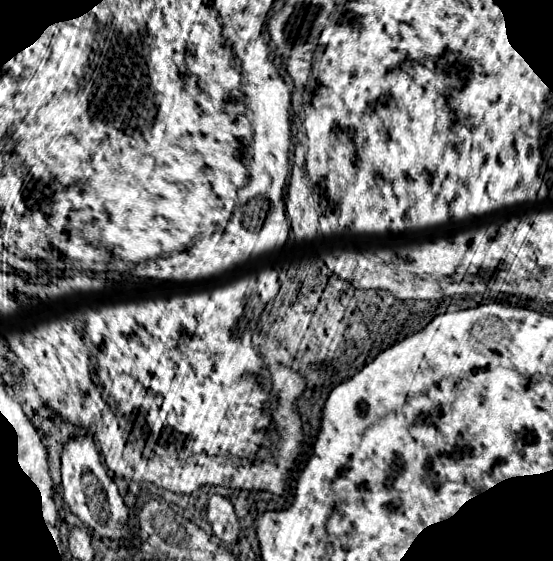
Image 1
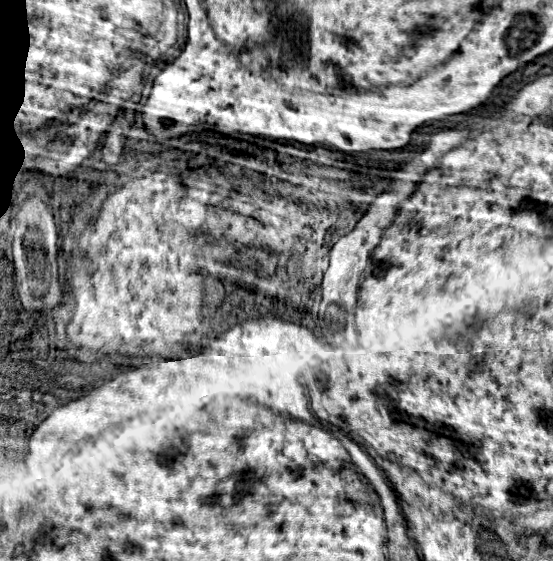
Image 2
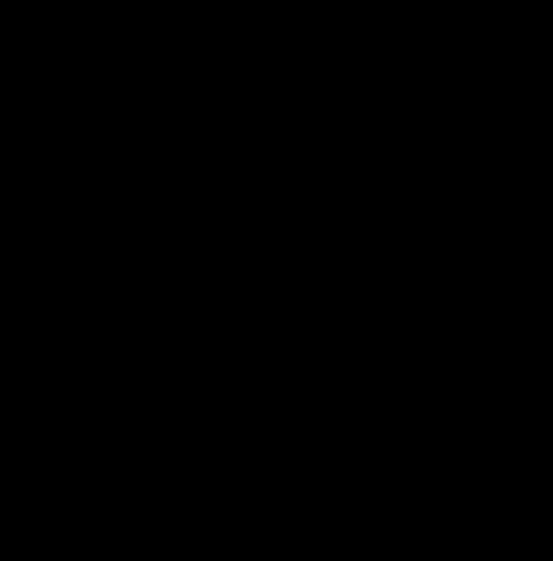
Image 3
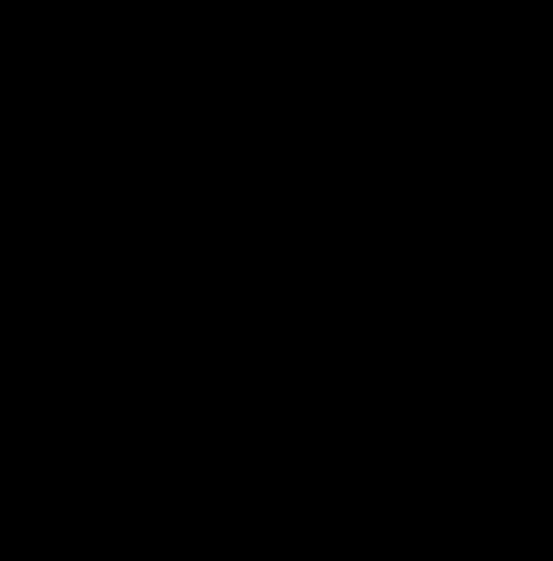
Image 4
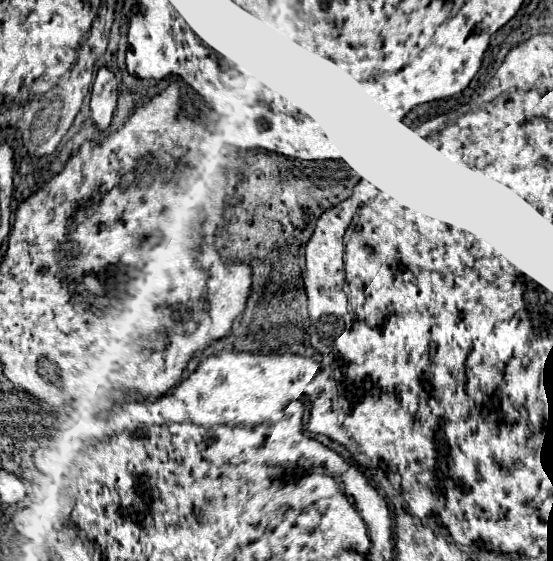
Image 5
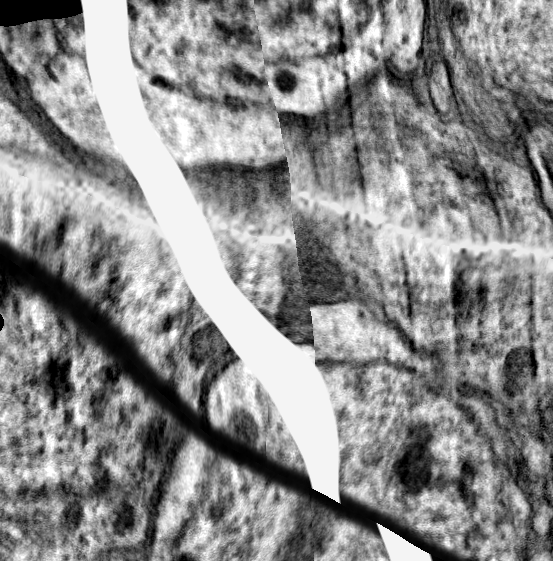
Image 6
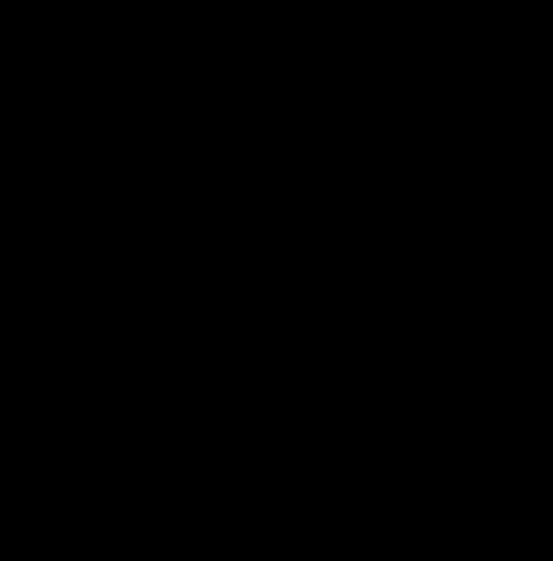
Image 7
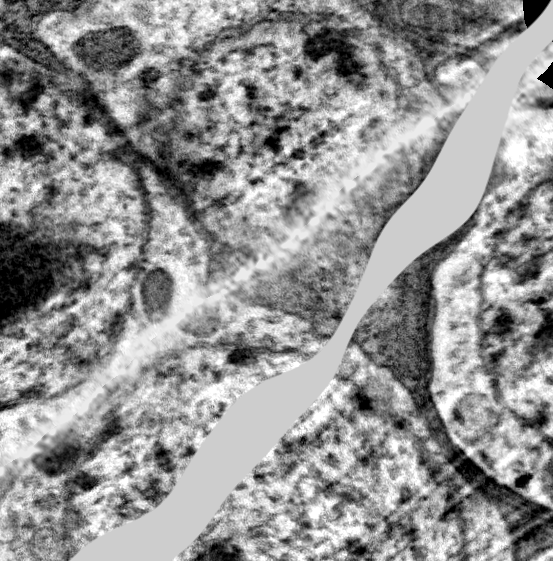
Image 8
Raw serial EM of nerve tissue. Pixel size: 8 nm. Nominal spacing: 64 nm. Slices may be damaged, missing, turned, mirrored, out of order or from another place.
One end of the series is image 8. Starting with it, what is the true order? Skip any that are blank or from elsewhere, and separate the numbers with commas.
8, 1, 6, 5, 2

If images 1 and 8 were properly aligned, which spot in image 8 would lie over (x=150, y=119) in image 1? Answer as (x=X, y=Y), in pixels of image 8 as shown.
(x=45, y=280)

